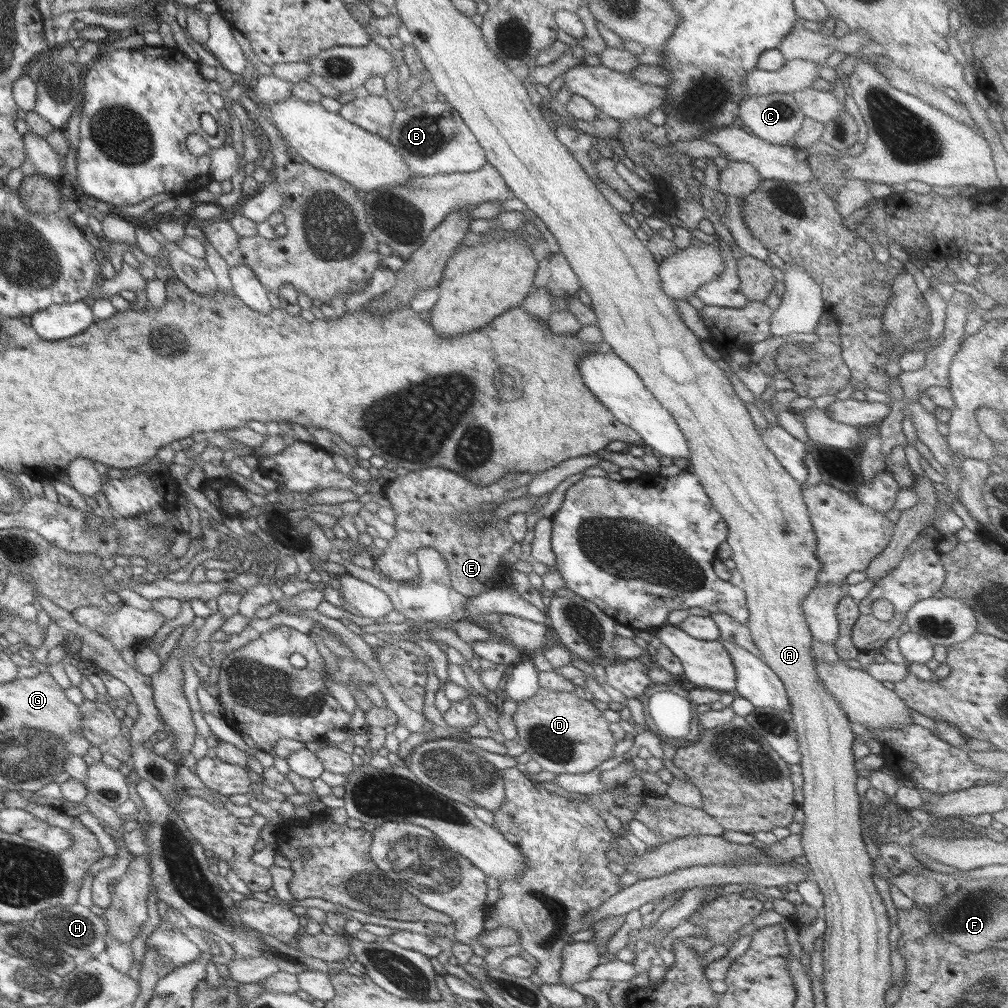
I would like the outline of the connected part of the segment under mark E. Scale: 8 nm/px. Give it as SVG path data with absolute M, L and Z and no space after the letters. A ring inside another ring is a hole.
M425 468L424 470L410 471L404 476L397 475L387 482L382 490L384 496L392 503L395 512L395 521L392 525L395 527L397 535L388 540L388 546L384 549L384 553L376 558L376 567L374 568L384 577L405 583L418 576L417 551L422 548L433 548L445 558L449 579L456 592L465 597L474 597L482 594L485 590L497 588L497 580L499 579L497 576L507 572L502 557L510 552L515 540L508 530L506 522L492 518L492 513L496 509L482 513L482 511L478 511L478 506L485 502L496 502L499 505L505 503L504 496L514 489L513 481L518 476L520 476L520 472L509 472L490 486L476 486L458 473L445 468ZM414 510L421 510L429 514L430 523L422 524L414 521L411 516ZM478 522L485 522L487 526L483 530L479 530L476 527Z

